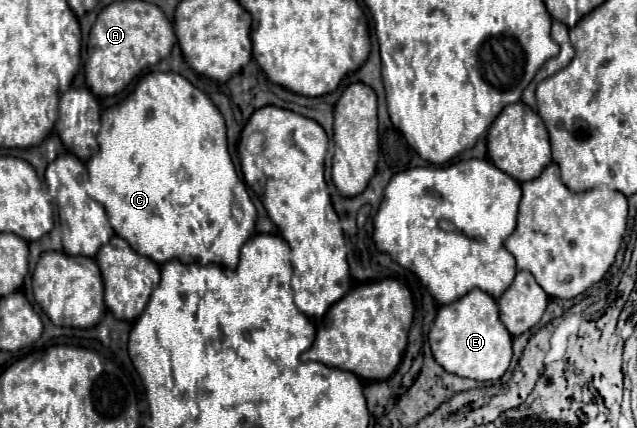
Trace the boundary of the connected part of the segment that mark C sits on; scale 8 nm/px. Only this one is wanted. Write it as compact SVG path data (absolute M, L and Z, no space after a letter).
M148 72L144 74L134 92L124 98L120 104L108 108L104 114L102 114L102 125L100 122L100 128L96 132L96 142L98 136L98 144L100 144L100 150L96 156L92 156L86 166L88 166L88 182L86 182L86 190L90 194L90 198L96 198L104 208L106 208L106 214L110 218L110 224L114 228L114 232L124 238L126 242L130 242L130 246L134 246L134 250L142 256L148 256L152 258L154 262L158 264L164 264L168 260L180 260L184 264L190 264L190 262L196 262L196 264L222 264L226 268L234 268L238 264L238 252L242 248L242 244L254 234L254 224L256 224L256 208L248 196L248 190L244 186L244 182L238 178L236 170L234 170L234 164L230 160L230 154L228 154L228 144L226 144L226 126L224 126L224 118L222 114L218 112L218 108L212 104L212 100L202 92L198 90L196 86L192 86L184 76L176 74L176 72Z

